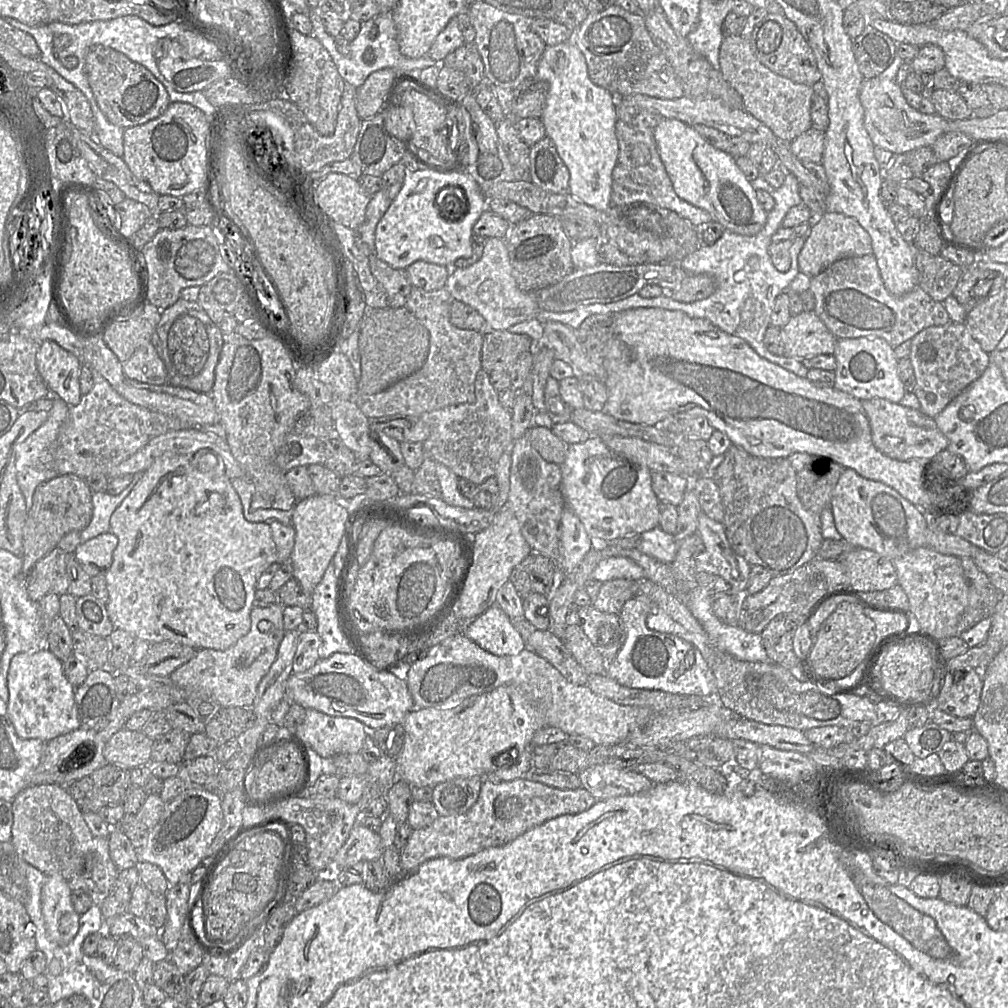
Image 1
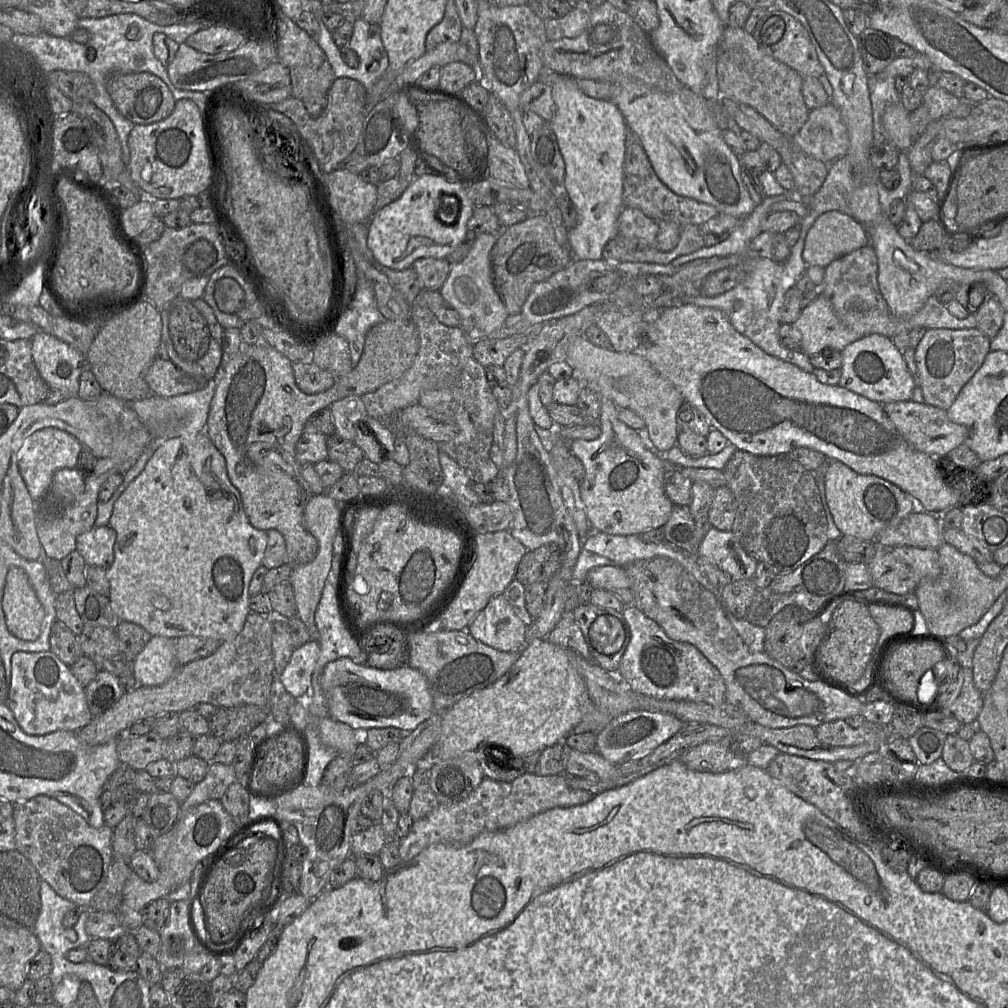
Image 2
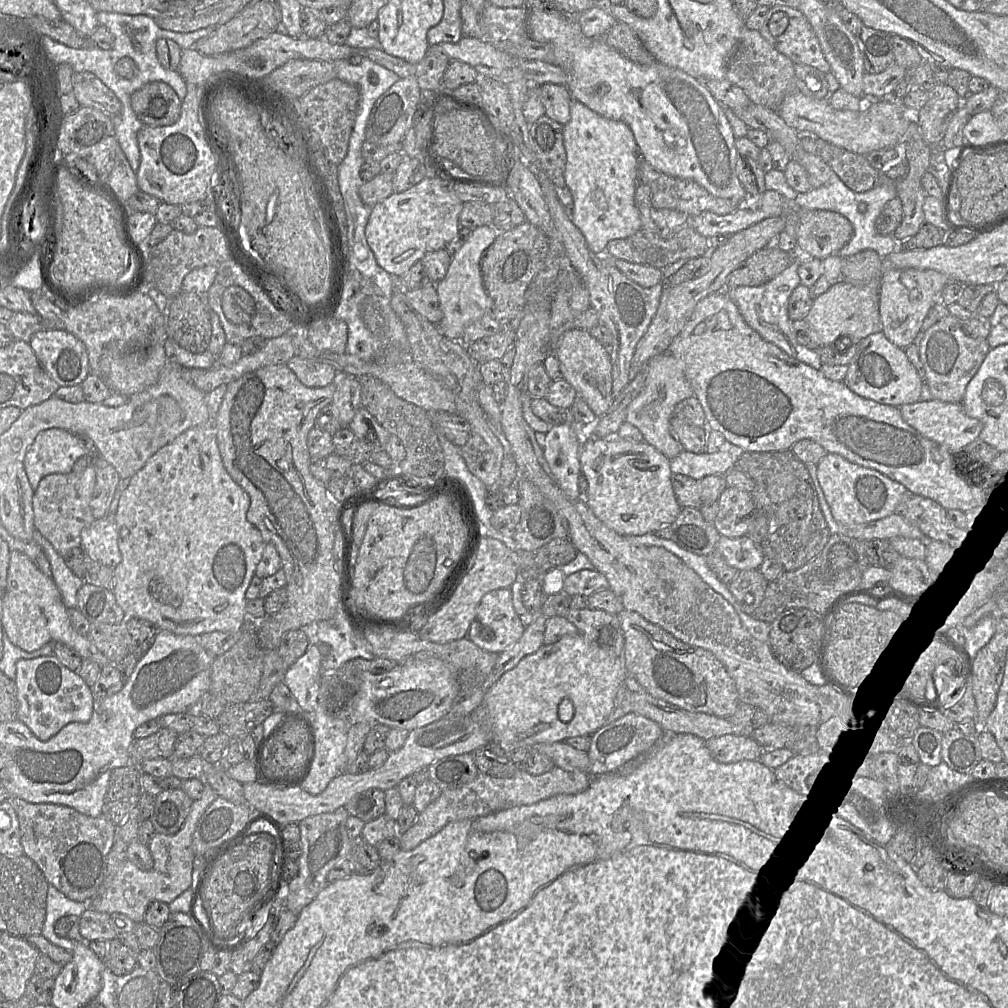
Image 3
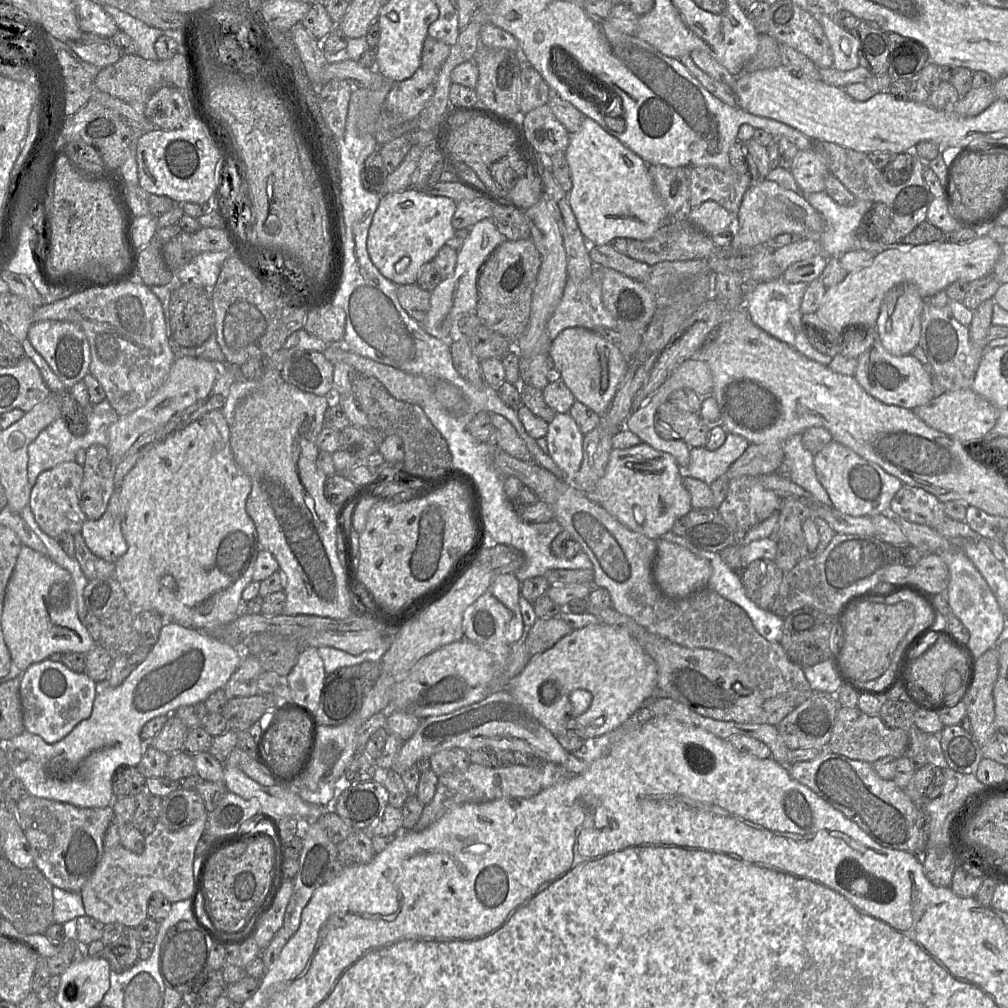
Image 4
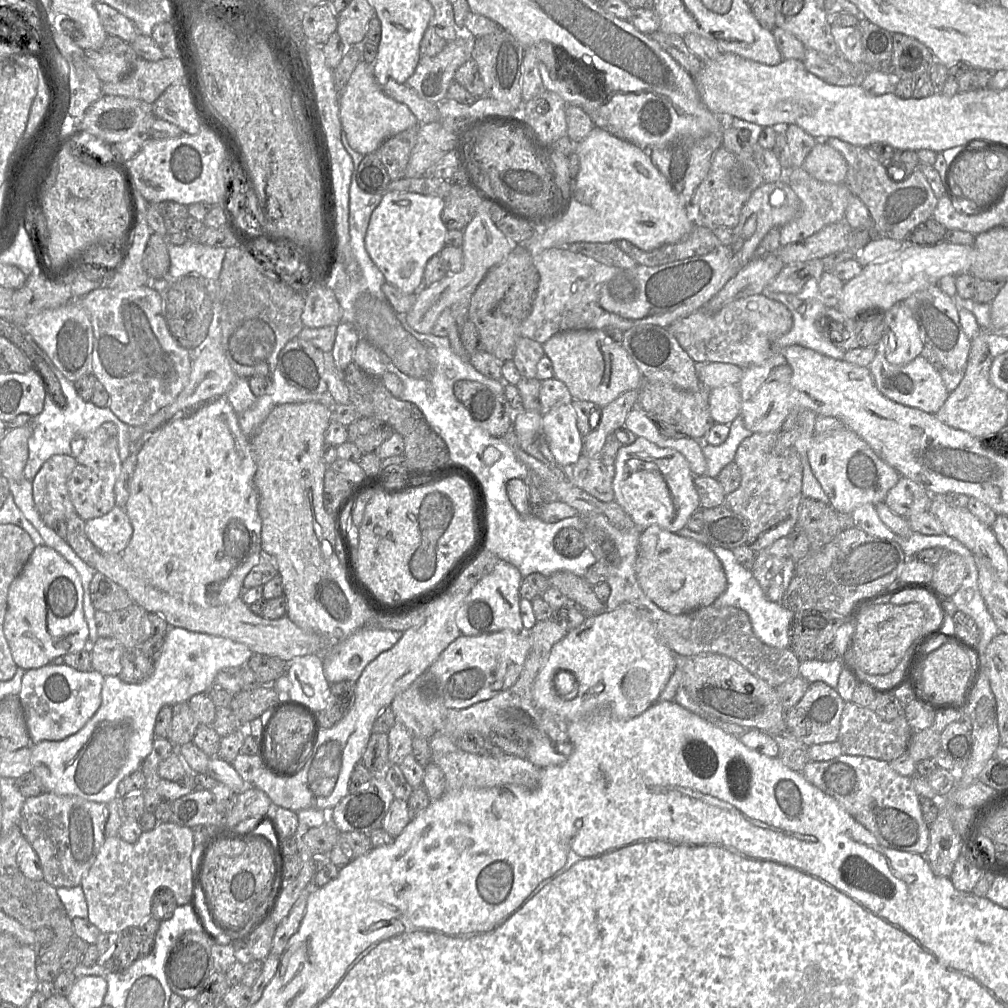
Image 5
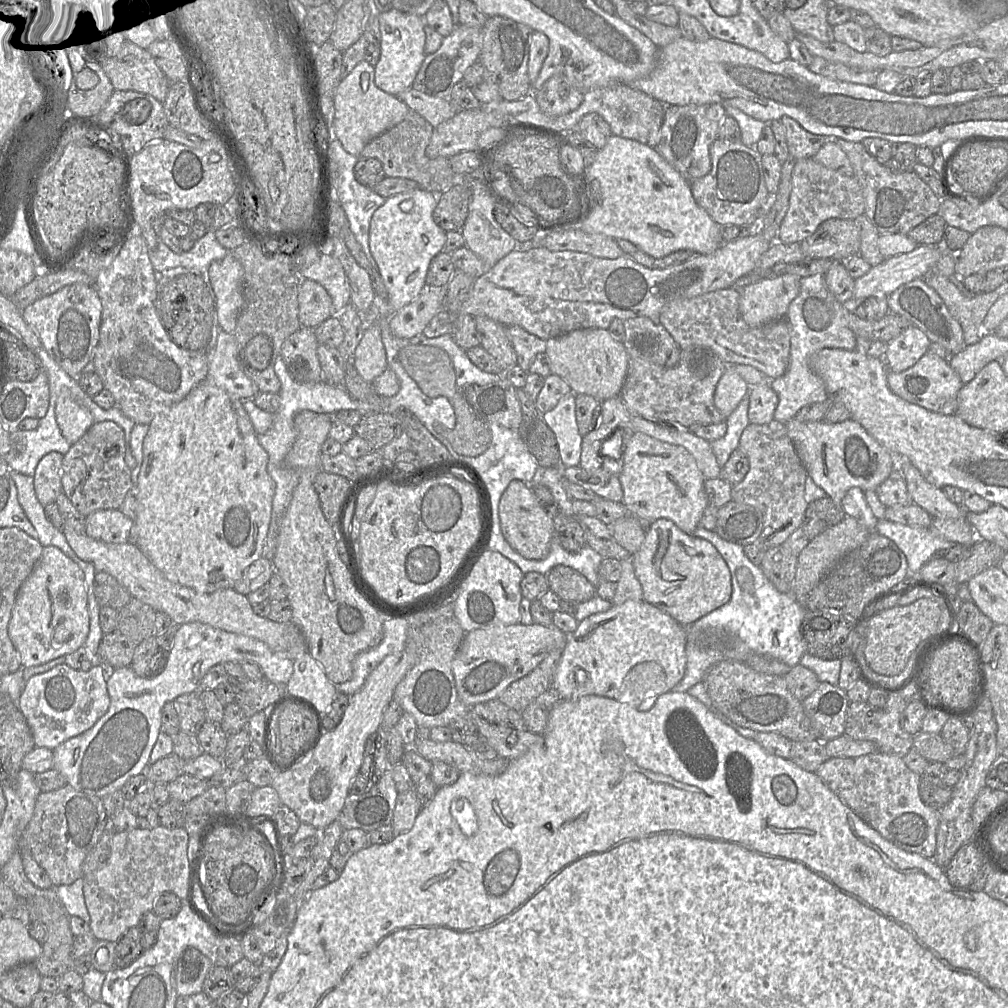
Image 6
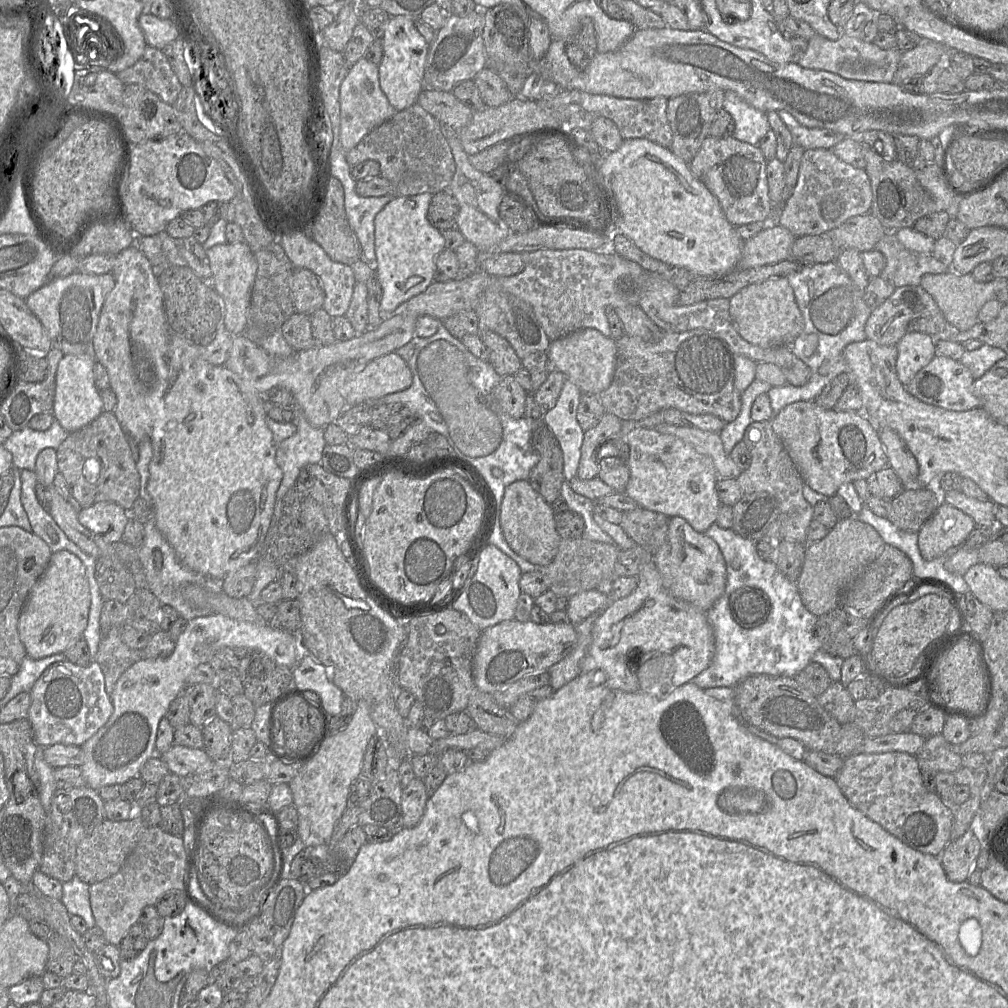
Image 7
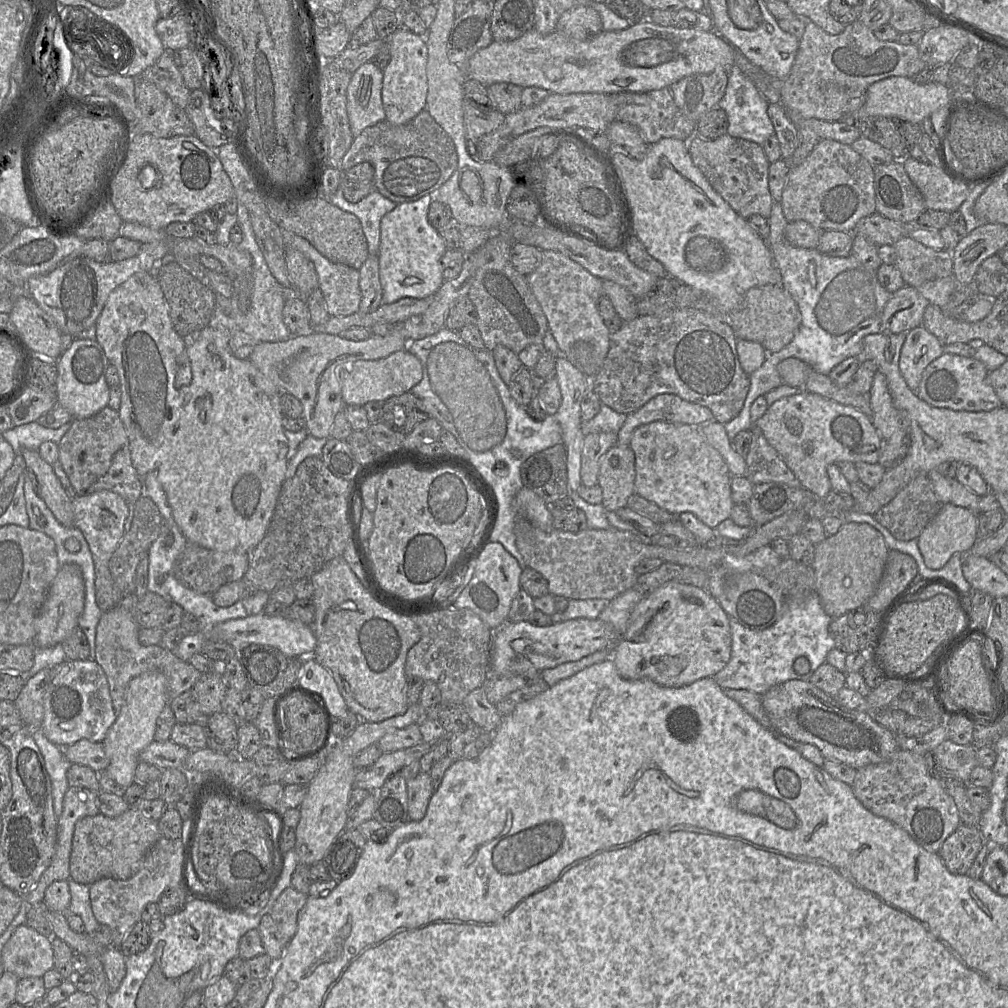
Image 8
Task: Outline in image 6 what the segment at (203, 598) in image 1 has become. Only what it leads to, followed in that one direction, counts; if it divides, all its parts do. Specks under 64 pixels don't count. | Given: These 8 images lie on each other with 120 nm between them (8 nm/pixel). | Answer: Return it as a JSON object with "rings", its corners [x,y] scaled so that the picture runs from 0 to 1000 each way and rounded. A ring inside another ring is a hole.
{"rings":[[[203,376],[192,384],[181,398],[156,411],[148,421],[147,429],[142,438],[142,456],[134,482],[135,514],[131,523],[130,538],[170,577],[205,589],[218,584],[231,584],[232,579],[239,573],[242,566],[262,551],[273,489],[272,477],[266,469],[266,458],[266,450],[256,438],[256,432],[240,398]]]}

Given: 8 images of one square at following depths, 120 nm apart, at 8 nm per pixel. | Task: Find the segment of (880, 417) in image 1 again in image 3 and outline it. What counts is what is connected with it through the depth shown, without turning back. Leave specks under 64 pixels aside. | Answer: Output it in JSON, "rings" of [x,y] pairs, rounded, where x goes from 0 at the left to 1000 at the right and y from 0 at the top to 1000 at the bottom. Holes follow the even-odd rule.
{"rings":[[[924,396],[898,401],[892,405],[895,415],[900,421],[943,449],[955,446],[958,441],[971,434],[975,425],[971,417],[961,414],[956,409],[953,400],[941,400]]]}

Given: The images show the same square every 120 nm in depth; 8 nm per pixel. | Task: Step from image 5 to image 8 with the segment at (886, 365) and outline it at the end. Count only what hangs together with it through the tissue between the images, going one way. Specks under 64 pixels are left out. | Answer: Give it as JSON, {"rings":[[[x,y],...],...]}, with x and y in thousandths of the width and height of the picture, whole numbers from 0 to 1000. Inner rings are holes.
{"rings":[[[936,350],[917,367],[910,394],[920,401],[946,408],[972,409],[994,404],[992,396],[979,378],[980,367],[966,355]]]}

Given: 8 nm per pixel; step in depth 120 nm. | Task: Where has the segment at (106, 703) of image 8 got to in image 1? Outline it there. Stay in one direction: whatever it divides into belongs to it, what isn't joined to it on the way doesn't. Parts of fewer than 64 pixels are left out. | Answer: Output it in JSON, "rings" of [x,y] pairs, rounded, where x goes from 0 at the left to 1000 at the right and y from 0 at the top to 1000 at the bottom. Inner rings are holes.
{"rings":[[[47,643],[13,651],[7,670],[7,682],[7,707],[19,732],[48,736],[79,722],[73,694],[74,682],[63,670],[62,656]]]}

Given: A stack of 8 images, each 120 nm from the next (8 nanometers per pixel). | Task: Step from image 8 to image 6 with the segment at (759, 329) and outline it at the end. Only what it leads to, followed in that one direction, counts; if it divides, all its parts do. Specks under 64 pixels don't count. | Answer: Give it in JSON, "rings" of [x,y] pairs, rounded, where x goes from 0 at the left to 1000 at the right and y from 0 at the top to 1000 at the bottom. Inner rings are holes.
{"rings":[[[777,272],[753,277],[734,288],[733,310],[737,317],[745,324],[753,324],[763,319],[779,315],[783,302],[794,288],[794,274]]]}

